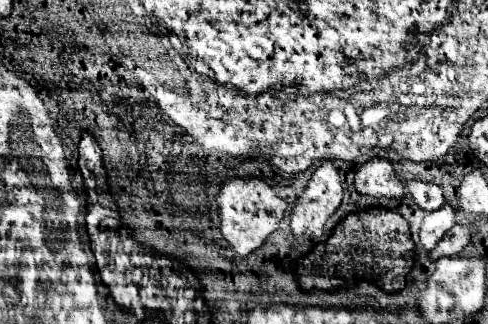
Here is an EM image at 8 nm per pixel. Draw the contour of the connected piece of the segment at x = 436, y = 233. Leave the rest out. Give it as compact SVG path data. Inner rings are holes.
M444 205L440 211L432 211L424 217L420 225L420 243L426 251L434 249L436 243L446 235L446 231L454 225L454 207Z

